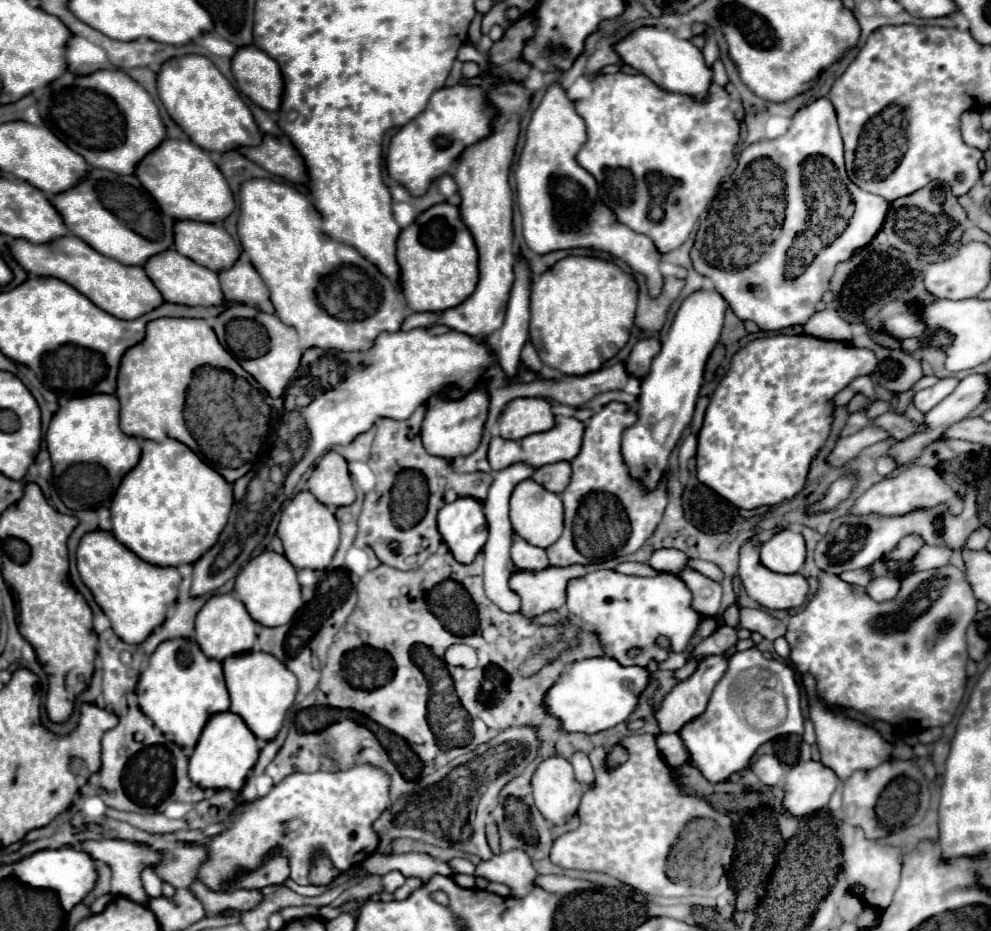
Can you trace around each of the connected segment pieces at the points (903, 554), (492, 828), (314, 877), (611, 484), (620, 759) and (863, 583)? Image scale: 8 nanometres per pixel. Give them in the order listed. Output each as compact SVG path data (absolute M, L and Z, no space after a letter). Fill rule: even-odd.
M907 537L903 539L903 543L899 543L899 547L895 551L891 551L891 559L897 559L897 561L903 561L903 563L909 563L911 561L911 555L915 555L915 551L923 547L923 539L915 539L915 537Z
M489 821L489 825L487 825L487 841L489 841L489 847L491 847L493 853L501 851L501 847L499 847L499 831L497 831L495 821Z
M315 855L315 859L311 861L311 883L313 885L329 885L337 875L341 875L341 871L335 871L329 859L325 859L323 855Z
M609 403L609 405L605 405L605 407L603 407L603 409L601 409L601 411L599 411L599 413L595 413L595 415L593 415L593 417L591 417L591 419L589 419L589 421L587 421L587 425L585 425L585 437L583 437L583 445L581 445L581 451L579 451L579 455L577 455L577 457L575 457L575 459L573 459L573 461L571 461L571 469L573 469L573 475L571 475L571 483L569 483L569 485L567 485L567 489L565 489L565 491L563 491L563 493L561 493L561 499L563 499L563 507L565 507L565 529L563 529L563 535L561 535L561 537L559 537L559 539L557 539L557 541L555 541L555 543L553 543L553 545L551 545L551 547L547 547L547 555L549 555L549 565L553 565L553 567L567 567L567 565L573 565L573 563L581 563L581 565L589 565L589 563L593 563L593 561L589 561L589 559L585 559L585 557L583 557L583 555L581 555L581 553L579 553L579 551L577 551L577 547L575 547L575 545L573 545L573 517L575 517L575 513L577 513L577 521L579 521L579 525L575 525L575 535L577 535L577 537L579 537L579 539L581 539L581 541L585 541L585 543L587 543L587 545L589 545L589 547L591 547L591 551L593 551L593 555L591 555L591 557L593 557L593 559L599 559L599 561L607 561L607 559L617 559L617 557L623 557L623 555L631 555L631 553L635 553L635 551L637 551L637 549L639 549L639 547L641 547L641 545L643 545L643 543L645 543L645 541L647 541L647 539L649 539L649 537L651 537L651 535L653 535L653 531L655 531L655 529L657 529L657 525L659 525L659 523L661 523L661 519L663 519L663 513L665 513L665 507L667 507L667 503L669 503L669 493L667 493L667 479L669 479L669 473L665 473L665 475L663 475L663 477L661 477L661 481L659 481L659 485L657 485L657 487L655 487L655 489L651 489L651 491L647 491L647 489L645 489L645 487L643 487L643 485L641 485L641 481L639 481L639 479L635 479L635 477L631 477L631 473L629 473L629 467L627 467L627 463L625 463L625 461L623 461L623 455L621 455L621 437L623 437L623 431L625 431L625 429L629 429L629 427L633 427L633 425L635 425L635 423L637 423L637 413L635 413L635 411L629 411L629 407L627 407L627 405L625 405L625 403ZM597 489L601 489L601 491L607 491L607 493L611 493L611 495L617 495L617 497L619 497L619 501L621 501L621 503L623 503L623 507L619 507L619 509L617 509L617 507L611 507L611 509L607 509L607 505L605 505L605 497L603 497L603 493L599 493L599 491L597 491Z
M615 743L615 745L613 745L609 751L607 751L605 765L607 765L609 769L615 769L615 767L623 765L627 759L629 759L629 753L627 753L627 749L625 749L621 743Z
M863 569L863 571L845 571L843 575L839 575L841 581L849 583L849 585L857 585L857 587L867 587L869 585L869 571Z

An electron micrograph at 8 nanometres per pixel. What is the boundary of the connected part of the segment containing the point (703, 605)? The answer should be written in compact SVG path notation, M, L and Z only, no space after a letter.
M687 569L679 577L693 593L695 611L699 611L705 617L715 617L719 613L719 603L721 603L721 585L697 573L695 569Z

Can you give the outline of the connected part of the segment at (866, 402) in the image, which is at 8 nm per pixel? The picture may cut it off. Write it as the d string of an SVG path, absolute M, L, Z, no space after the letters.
M857 393L857 395L853 395L853 399L847 403L847 411L849 411L849 413L855 413L855 411L861 411L861 409L867 409L869 405L871 405L871 399L865 397L865 395L861 395L861 393Z

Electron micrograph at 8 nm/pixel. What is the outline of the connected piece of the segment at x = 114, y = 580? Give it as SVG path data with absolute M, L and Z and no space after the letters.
M91 531L83 535L77 547L77 571L81 581L93 593L95 603L109 617L113 631L131 645L147 639L147 635L163 623L167 605L177 599L181 575L177 567L159 567L139 559L109 531Z

